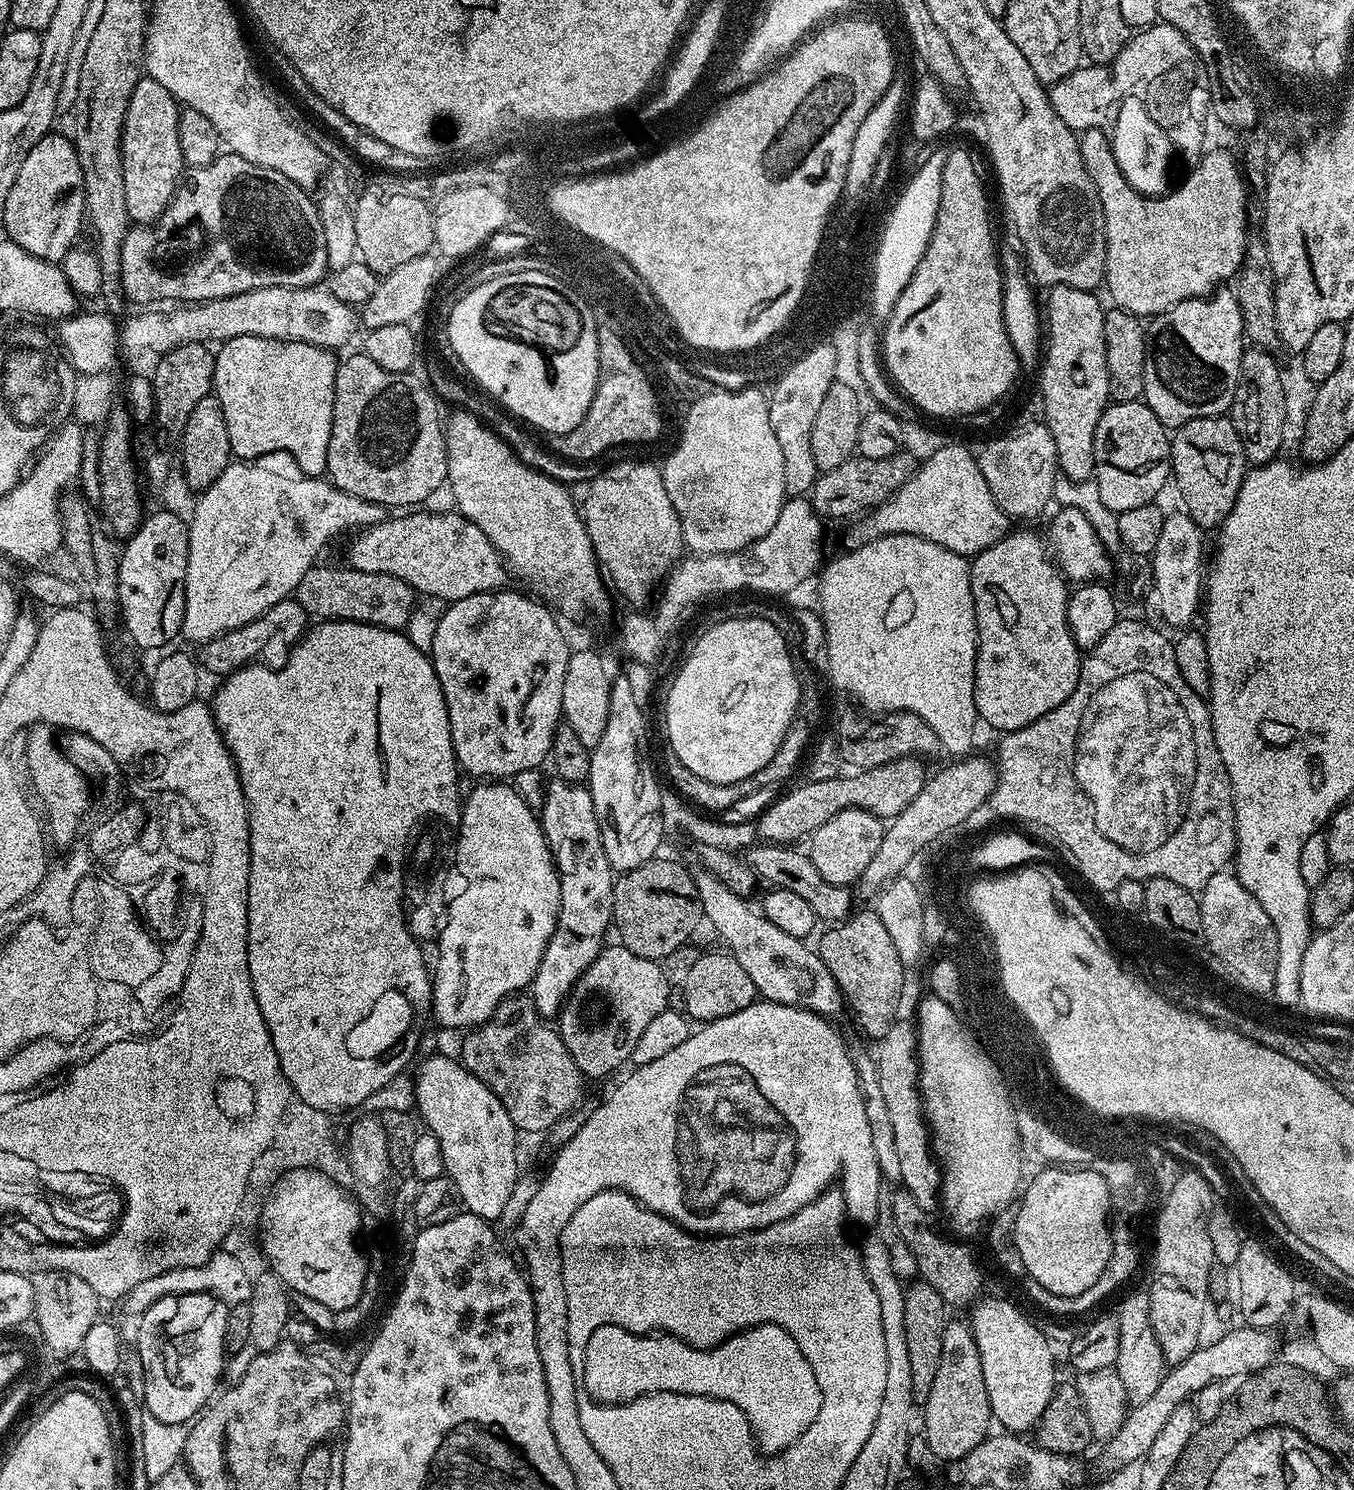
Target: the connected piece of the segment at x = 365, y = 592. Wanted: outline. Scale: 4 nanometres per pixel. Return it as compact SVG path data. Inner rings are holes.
M322 562L306 570L294 591L295 600L309 617L320 620L349 620L373 624L379 628L404 630L412 616L417 593L402 578L390 574L378 574L366 570L354 570L347 566L327 568Z

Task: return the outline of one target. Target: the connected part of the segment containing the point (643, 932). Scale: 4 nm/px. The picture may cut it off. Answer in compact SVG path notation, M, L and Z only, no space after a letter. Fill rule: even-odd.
M653 858L634 870L619 873L612 886L612 924L614 932L620 935L617 936L619 943L623 944L626 950L657 962L674 950L687 945L693 939L691 936L695 934L696 927L702 924L704 915L693 873L687 872L676 860L660 859Z

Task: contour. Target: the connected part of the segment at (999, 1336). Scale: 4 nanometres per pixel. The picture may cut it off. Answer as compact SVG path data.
M985 1302L976 1308L976 1345L978 1358L982 1358L982 1378L986 1378L992 1418L1001 1429L1013 1434L1028 1434L1035 1429L1058 1387L1053 1345L1047 1337L1040 1340L1037 1331L1037 1321L1026 1322L1014 1306Z

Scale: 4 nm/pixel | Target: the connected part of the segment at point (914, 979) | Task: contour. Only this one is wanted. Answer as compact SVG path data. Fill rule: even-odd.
M907 876L897 877L891 881L877 897L876 911L881 918L886 930L889 931L890 938L894 941L894 946L898 949L898 956L904 965L902 995L898 998L897 1020L913 1021L917 1006L920 1004L920 997L923 996L923 989L920 989L920 976L914 967L920 960L926 939L924 936L925 918L924 912L926 904L922 902L922 896L917 886Z

